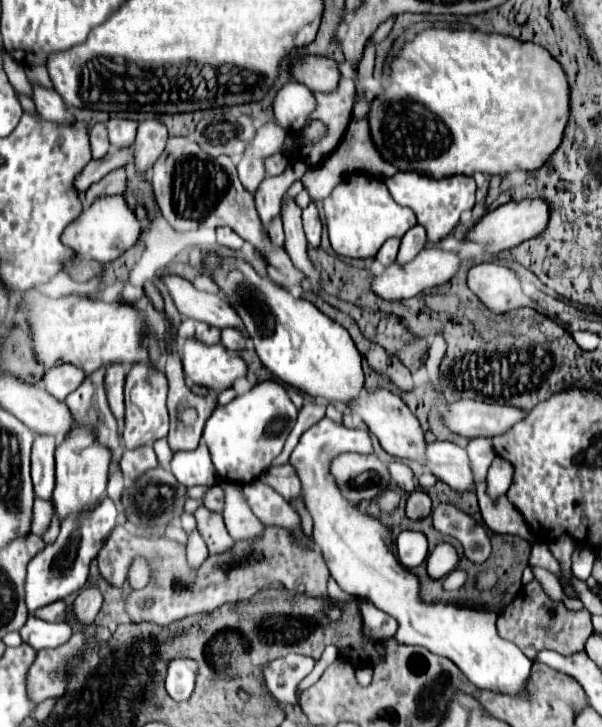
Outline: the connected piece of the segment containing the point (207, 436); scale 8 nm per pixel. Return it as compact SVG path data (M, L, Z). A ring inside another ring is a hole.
M277 381L257 383L251 391L235 397L223 407L217 407L205 425L203 439L209 447L219 477L233 483L251 483L255 477L259 477L281 453L295 419L297 409L291 403L285 387Z

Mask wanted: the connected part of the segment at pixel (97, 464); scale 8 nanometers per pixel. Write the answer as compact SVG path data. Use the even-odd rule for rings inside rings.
M77 425L77 431L69 435L69 439L63 439L55 449L55 491L53 491L53 503L57 509L57 515L63 519L69 513L91 509L97 505L99 497L105 493L107 487L107 471L109 463L113 461L111 453L105 445L99 443L95 429Z

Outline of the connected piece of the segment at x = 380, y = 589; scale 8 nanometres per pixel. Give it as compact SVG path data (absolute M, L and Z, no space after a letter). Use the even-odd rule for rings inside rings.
M325 417L321 419L321 423L315 423L313 427L309 427L309 431L301 435L299 445L289 459L301 481L305 507L313 517L313 541L321 549L331 577L343 591L369 599L375 607L397 619L399 629L395 633L395 639L399 643L421 645L435 655L451 659L479 689L493 689L495 693L523 691L533 661L527 659L515 643L499 637L495 629L497 615L493 611L423 601L419 577L407 571L407 567L403 567L393 555L393 531L387 525L363 511L351 513L355 515L355 523L353 531L349 527L349 533L337 521L337 487L331 485L331 459L341 453L371 451L373 445L365 431L347 429L345 425L337 425Z

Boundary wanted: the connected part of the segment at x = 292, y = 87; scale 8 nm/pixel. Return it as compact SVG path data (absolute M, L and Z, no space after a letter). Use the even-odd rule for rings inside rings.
M287 83L275 97L273 109L281 127L303 127L315 111L315 95L303 83Z

